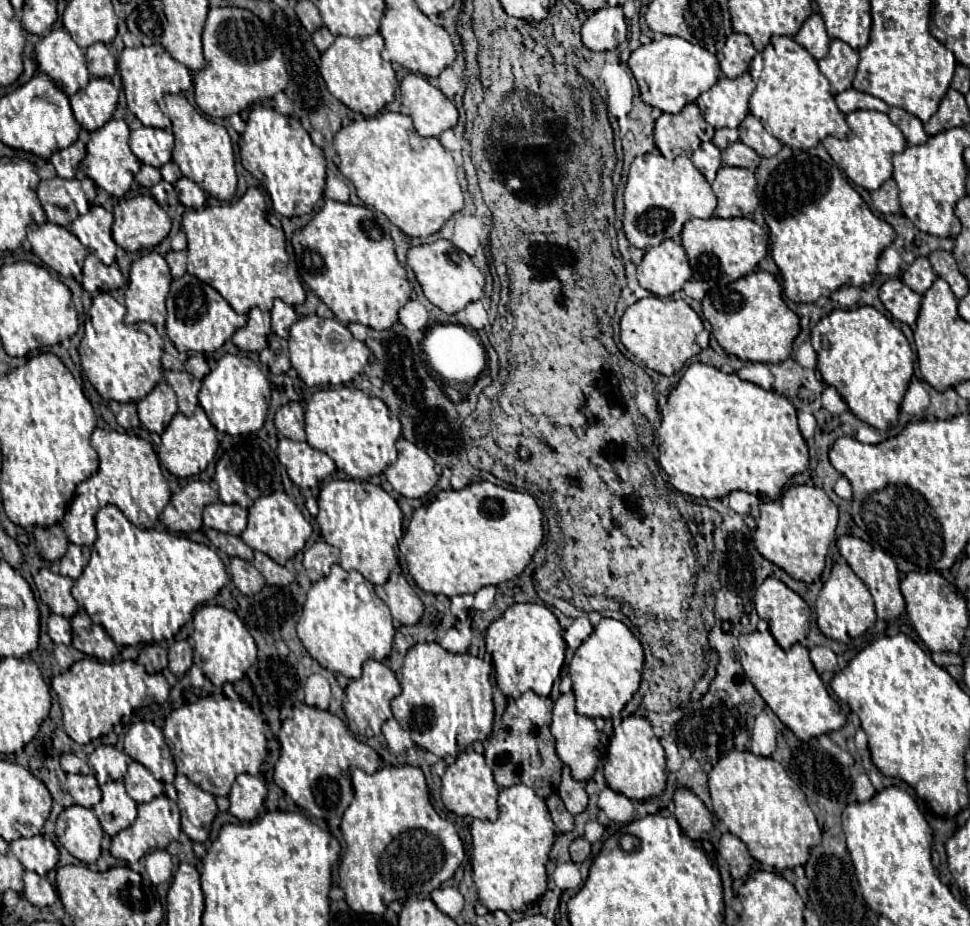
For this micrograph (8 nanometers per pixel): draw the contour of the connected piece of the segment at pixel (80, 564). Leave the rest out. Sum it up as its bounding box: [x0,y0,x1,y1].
[60,544,90,580]

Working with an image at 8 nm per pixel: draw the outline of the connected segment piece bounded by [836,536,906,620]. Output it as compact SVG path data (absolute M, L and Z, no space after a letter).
M842 536L842 538L838 538L836 544L838 544L838 550L840 550L842 558L848 562L848 566L854 570L854 574L870 590L870 594L874 598L874 604L876 604L878 618L880 620L898 618L906 610L906 604L904 604L904 596L900 594L900 572L894 564L894 560L888 554L884 554L882 550L876 550L868 542L860 540L860 538L854 538L854 536Z

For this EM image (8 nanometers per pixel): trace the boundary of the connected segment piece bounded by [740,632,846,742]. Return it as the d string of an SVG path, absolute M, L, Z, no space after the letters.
M770 632L742 634L740 664L758 694L770 706L770 710L780 718L784 726L788 726L796 734L796 738L806 742L820 734L838 730L846 724L846 716L842 714L838 702L830 698L804 646L794 644L790 650L782 650Z

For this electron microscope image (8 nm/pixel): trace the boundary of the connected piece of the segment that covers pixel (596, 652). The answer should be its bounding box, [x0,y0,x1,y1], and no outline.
[570,618,644,718]

